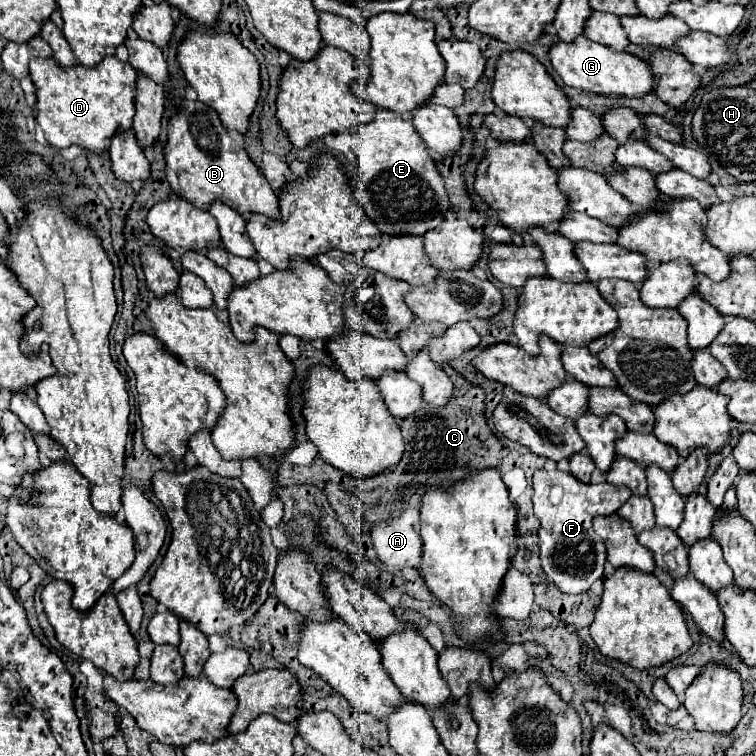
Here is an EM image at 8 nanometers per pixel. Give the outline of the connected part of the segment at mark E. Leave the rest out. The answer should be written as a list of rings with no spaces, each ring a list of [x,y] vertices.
[[[378,108],[372,122],[364,124],[356,136],[354,154],[358,158],[358,174],[354,176],[354,196],[366,216],[370,216],[380,232],[384,234],[424,234],[430,228],[438,228],[442,222],[442,212],[450,208],[448,194],[444,182],[434,166],[434,158],[430,156],[426,144],[414,130],[414,126],[402,118],[398,112],[390,112],[386,108]]]

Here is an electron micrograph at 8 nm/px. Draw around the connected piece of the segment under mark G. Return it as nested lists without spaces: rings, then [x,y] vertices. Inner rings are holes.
[[[576,36],[572,42],[558,40],[550,46],[550,62],[554,70],[560,74],[564,84],[598,94],[624,94],[624,96],[644,96],[646,92],[654,90],[652,72],[644,60],[630,52],[616,52],[606,44],[596,44],[586,36]]]

